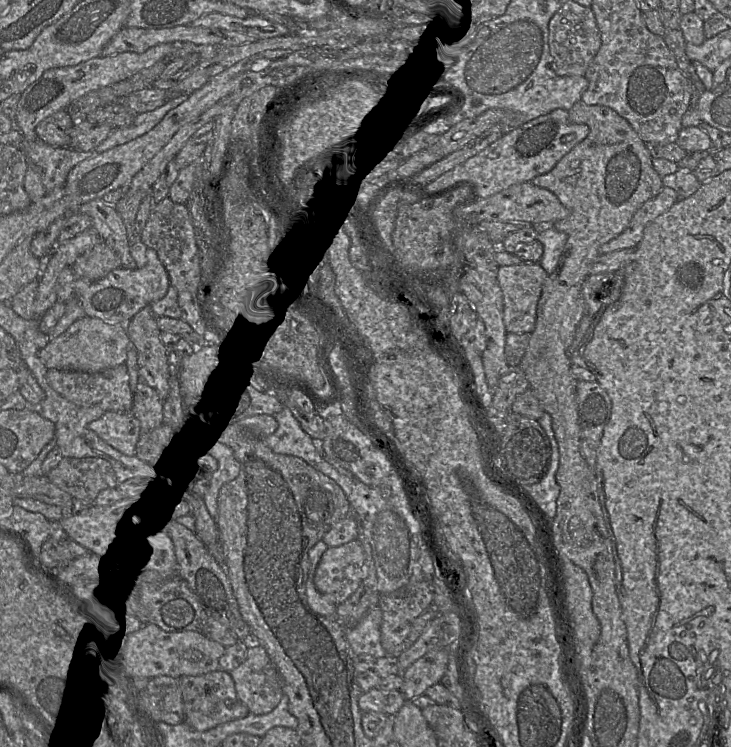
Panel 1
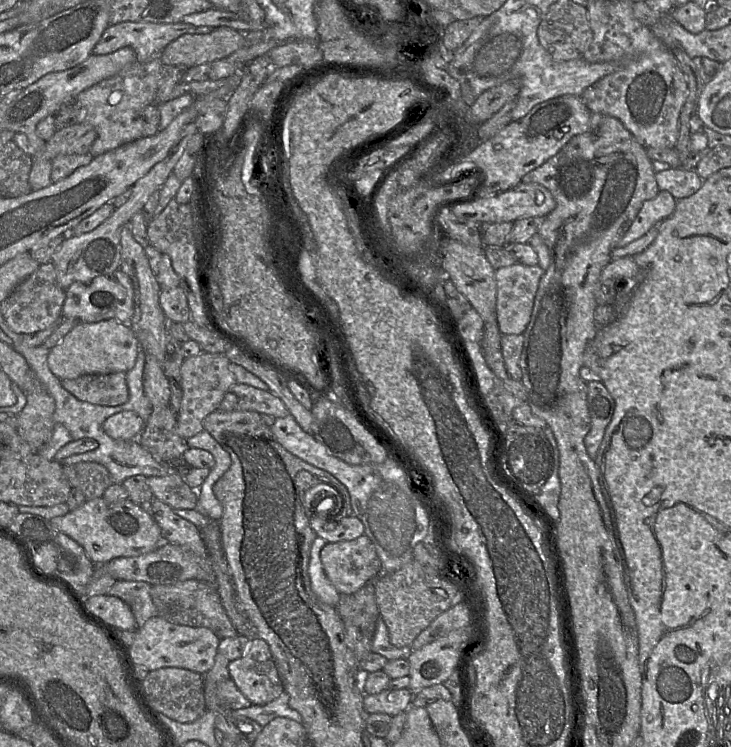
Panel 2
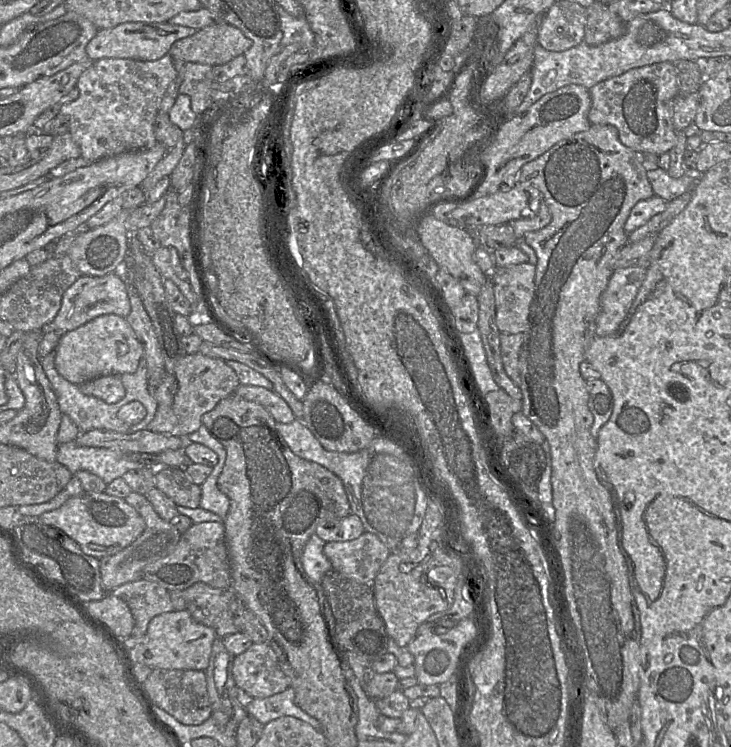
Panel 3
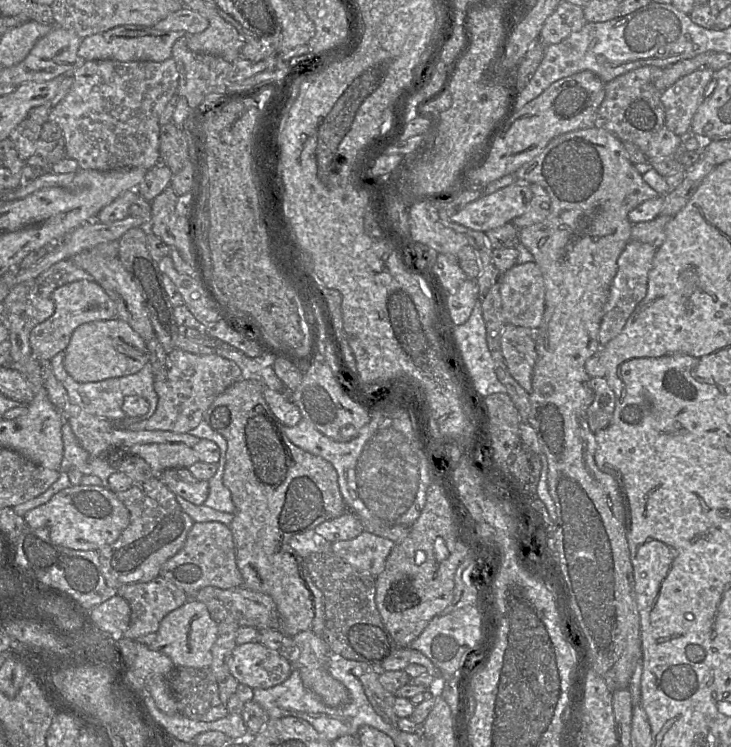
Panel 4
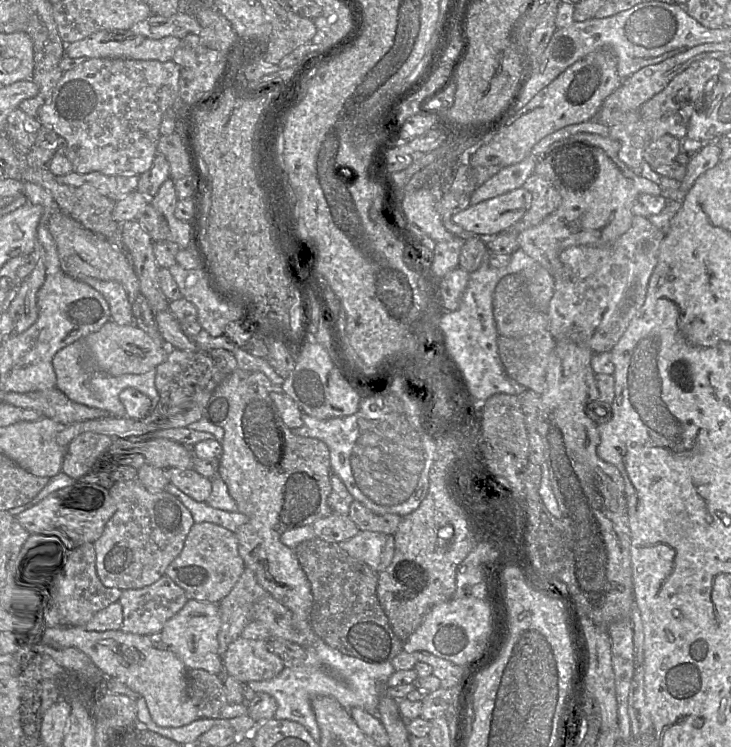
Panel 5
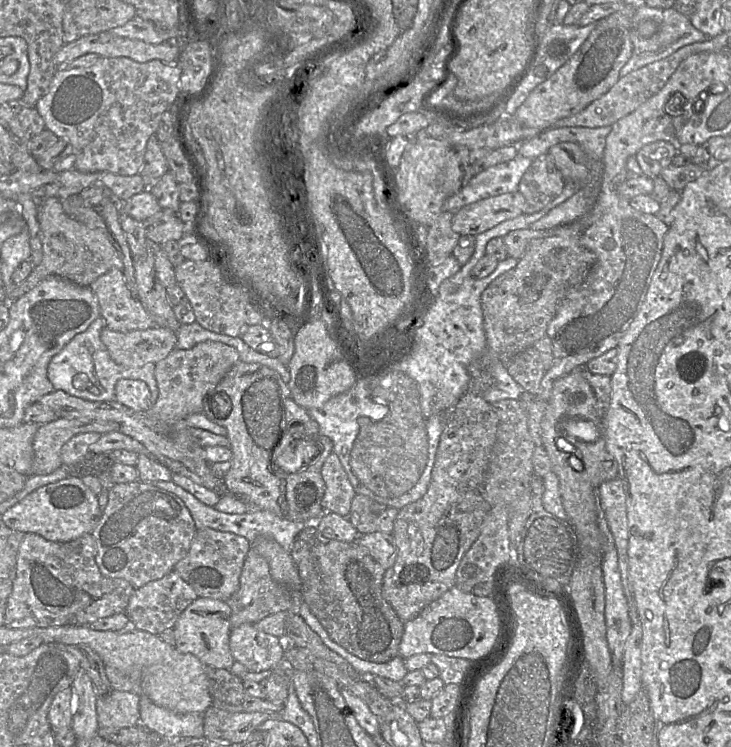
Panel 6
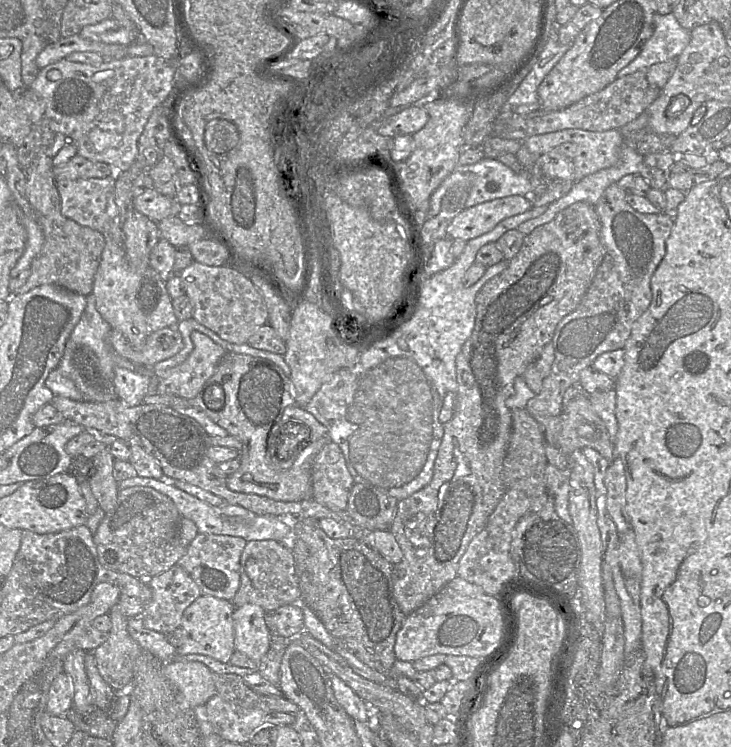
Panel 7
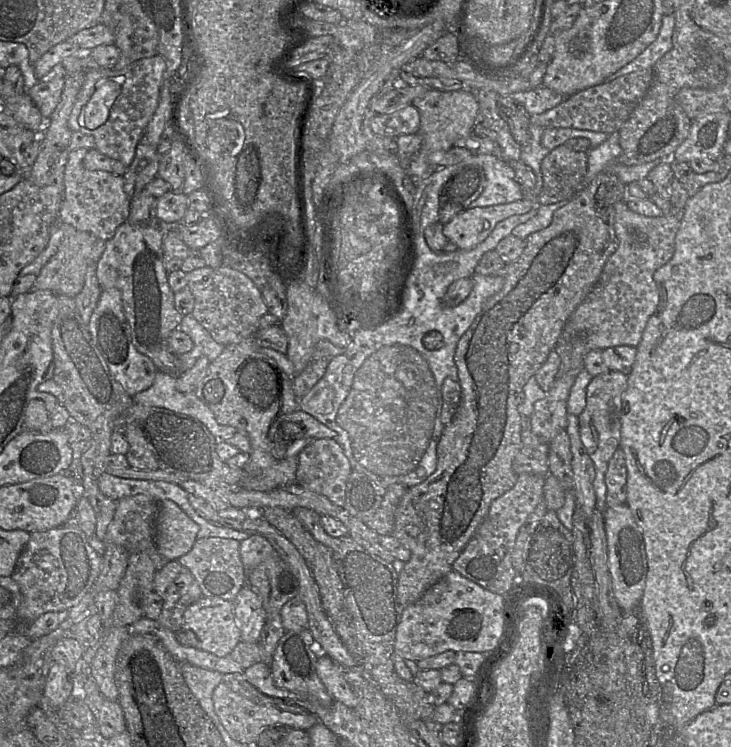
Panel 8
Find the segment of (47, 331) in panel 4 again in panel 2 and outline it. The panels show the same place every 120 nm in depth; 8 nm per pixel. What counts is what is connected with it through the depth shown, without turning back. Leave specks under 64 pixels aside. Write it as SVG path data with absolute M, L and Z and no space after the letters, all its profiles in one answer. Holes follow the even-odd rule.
M118 269L111 274L97 276L89 282L73 282L66 289L61 318L88 323L109 319L115 319L121 323L130 323L133 314L133 285L130 278Z

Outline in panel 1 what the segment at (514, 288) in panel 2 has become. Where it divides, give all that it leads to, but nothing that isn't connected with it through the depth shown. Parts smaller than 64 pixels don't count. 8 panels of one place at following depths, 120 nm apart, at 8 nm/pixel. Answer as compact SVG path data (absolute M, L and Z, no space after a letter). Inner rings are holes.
M523 262L498 268L497 281L503 295L503 322L507 333L532 333L537 304L547 276L547 272L539 263Z

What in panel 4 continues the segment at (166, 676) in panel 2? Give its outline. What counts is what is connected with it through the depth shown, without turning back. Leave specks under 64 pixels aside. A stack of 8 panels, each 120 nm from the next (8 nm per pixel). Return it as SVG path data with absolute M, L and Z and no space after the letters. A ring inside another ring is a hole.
M175 666L169 675L169 685L179 713L196 721L211 722L229 714L220 700L218 684L210 666Z

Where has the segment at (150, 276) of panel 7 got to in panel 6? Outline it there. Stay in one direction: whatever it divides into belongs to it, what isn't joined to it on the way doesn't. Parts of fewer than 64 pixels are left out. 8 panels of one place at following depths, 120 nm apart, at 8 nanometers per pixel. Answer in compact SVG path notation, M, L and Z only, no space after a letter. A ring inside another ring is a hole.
M109 270L89 287L97 296L100 315L109 329L130 332L156 327L152 316L129 290L122 270Z

